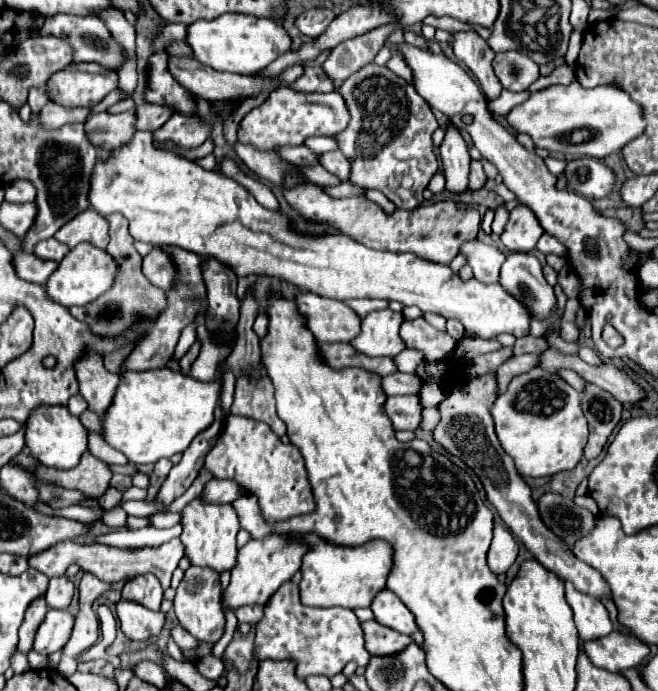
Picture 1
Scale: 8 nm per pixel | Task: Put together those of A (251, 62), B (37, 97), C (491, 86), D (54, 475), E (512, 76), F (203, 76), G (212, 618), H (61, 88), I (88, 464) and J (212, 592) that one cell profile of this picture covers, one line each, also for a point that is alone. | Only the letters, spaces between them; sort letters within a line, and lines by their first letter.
A
B
C
D I
E
F
G J
H

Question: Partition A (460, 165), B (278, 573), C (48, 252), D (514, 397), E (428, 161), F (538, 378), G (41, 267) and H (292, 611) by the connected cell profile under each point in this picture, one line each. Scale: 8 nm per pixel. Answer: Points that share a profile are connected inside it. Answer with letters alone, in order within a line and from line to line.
A
B
C
D F
E
G
H

